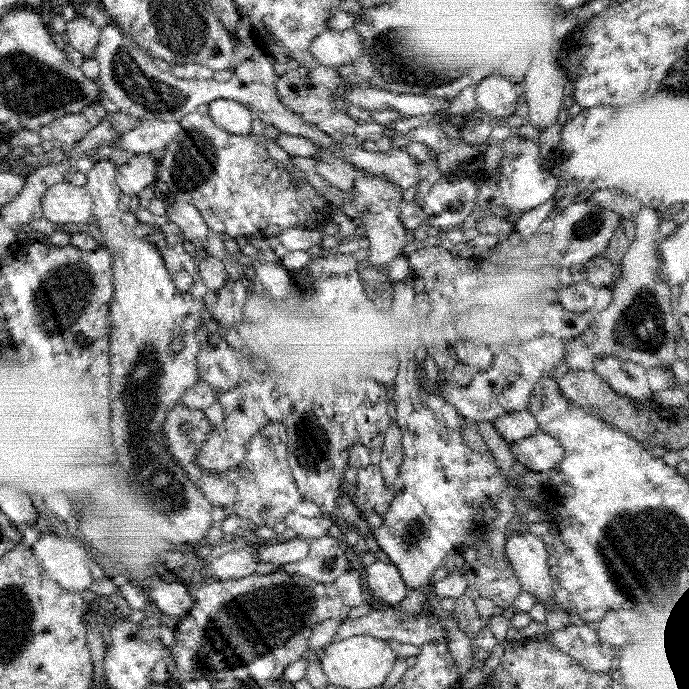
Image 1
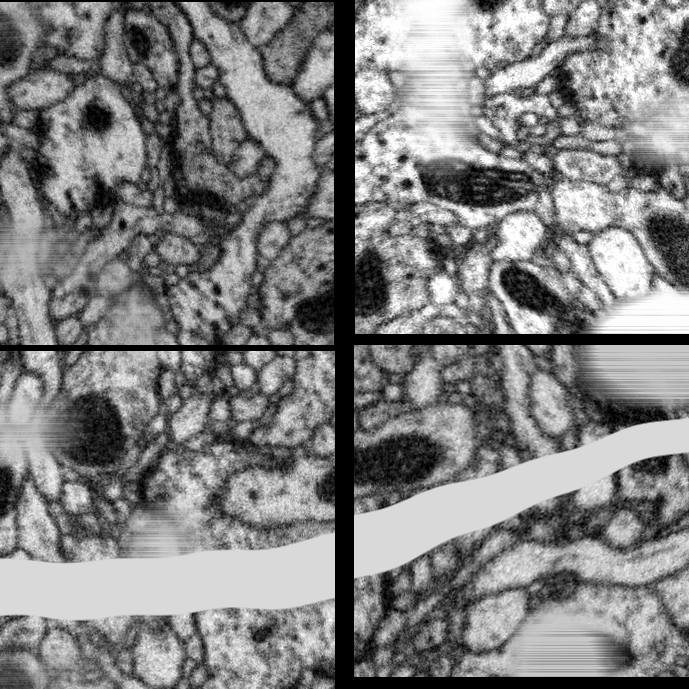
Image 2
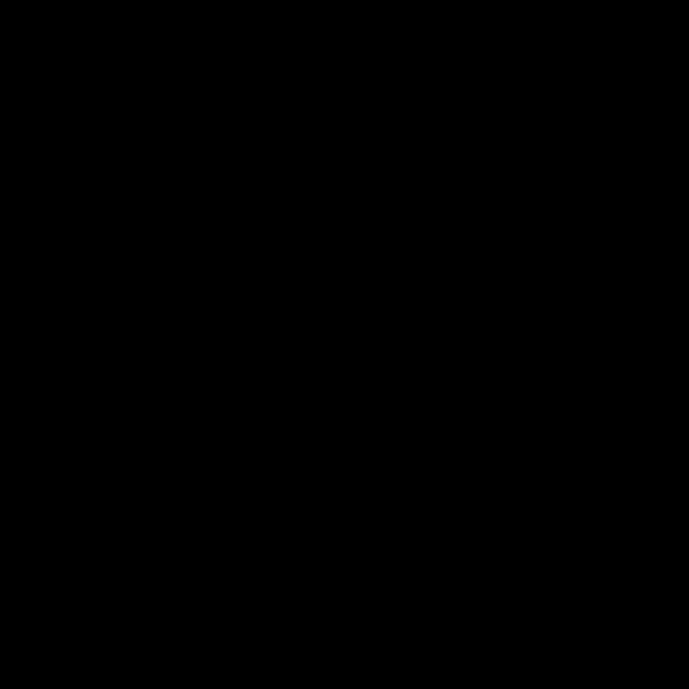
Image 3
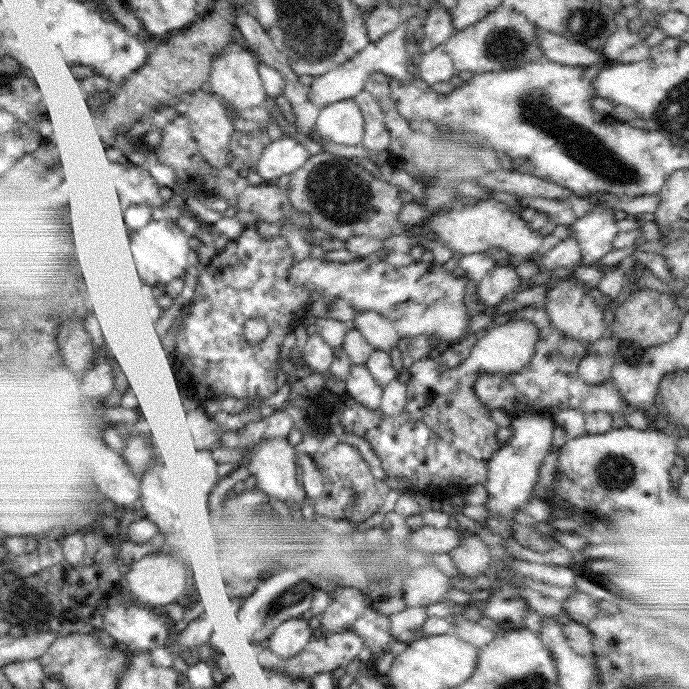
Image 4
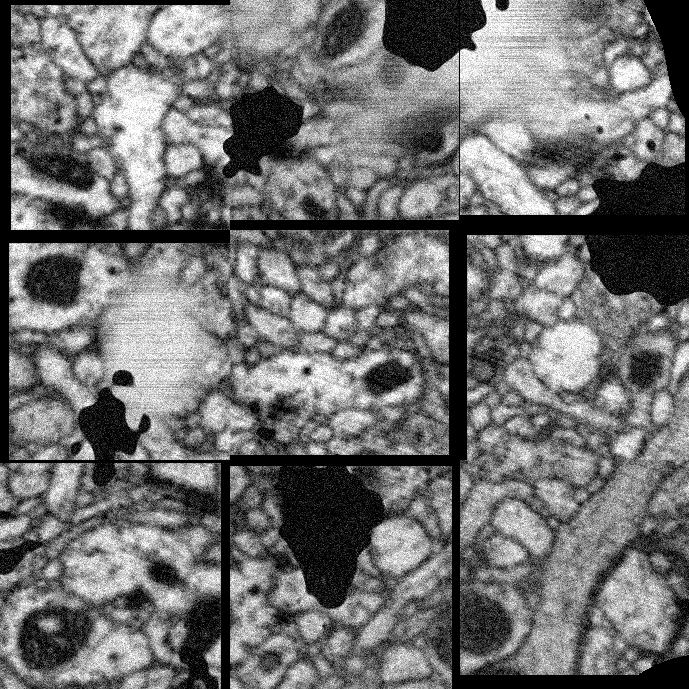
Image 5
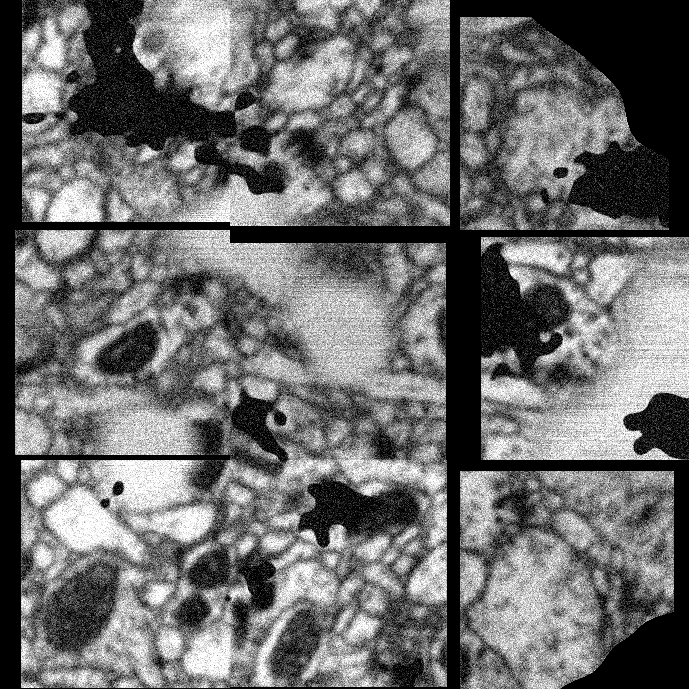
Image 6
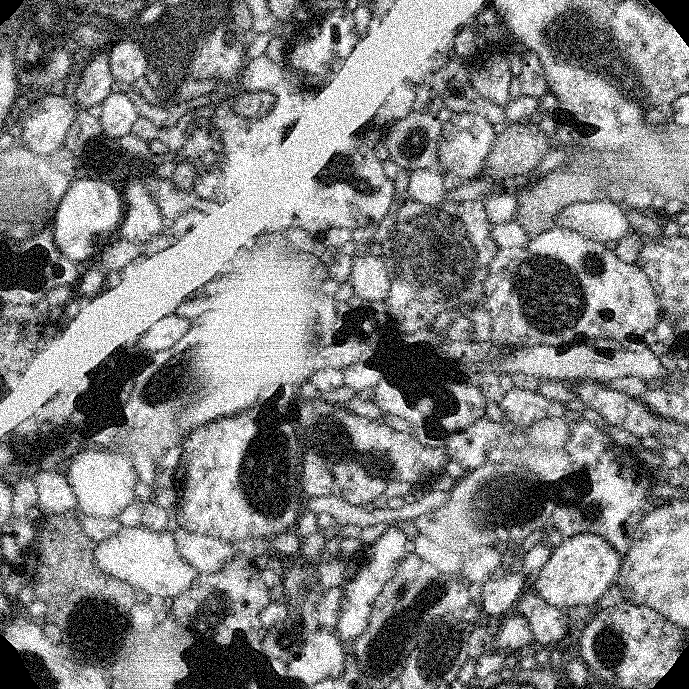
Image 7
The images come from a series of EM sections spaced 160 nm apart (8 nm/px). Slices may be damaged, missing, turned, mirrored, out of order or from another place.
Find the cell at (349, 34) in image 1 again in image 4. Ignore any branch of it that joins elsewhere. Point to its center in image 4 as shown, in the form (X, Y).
(435, 68)

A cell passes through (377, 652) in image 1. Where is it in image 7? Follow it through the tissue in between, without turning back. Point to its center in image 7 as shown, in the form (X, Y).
(582, 569)

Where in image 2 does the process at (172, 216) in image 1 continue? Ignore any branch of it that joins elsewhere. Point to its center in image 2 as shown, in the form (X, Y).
(190, 419)

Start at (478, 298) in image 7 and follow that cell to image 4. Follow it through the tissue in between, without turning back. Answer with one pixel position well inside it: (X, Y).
(549, 379)

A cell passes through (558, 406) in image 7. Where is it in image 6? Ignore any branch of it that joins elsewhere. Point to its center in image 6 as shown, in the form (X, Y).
(437, 432)

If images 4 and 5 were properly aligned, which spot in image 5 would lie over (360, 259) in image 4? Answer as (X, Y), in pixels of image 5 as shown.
(335, 407)

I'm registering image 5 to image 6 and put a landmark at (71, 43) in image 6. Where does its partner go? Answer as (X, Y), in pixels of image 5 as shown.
(339, 688)

